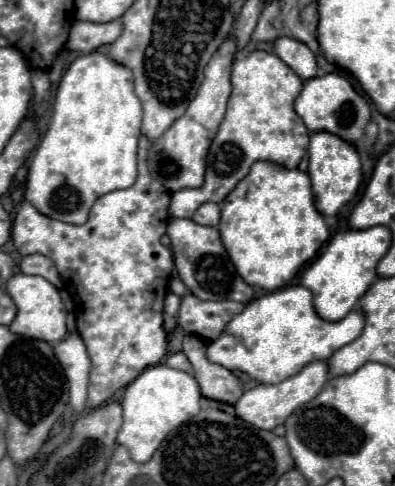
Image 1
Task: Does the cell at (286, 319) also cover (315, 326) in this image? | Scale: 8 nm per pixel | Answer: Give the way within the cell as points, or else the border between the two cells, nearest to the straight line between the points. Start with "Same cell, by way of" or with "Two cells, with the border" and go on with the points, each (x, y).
Same cell, by way of (298, 325)

